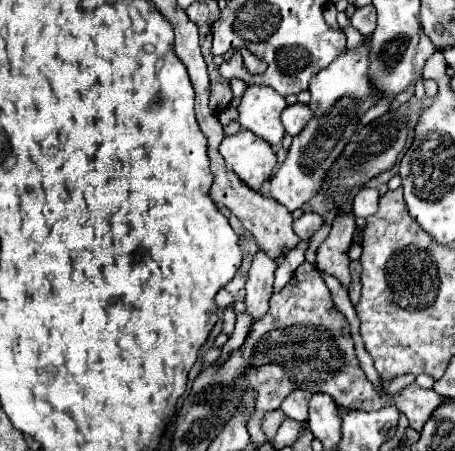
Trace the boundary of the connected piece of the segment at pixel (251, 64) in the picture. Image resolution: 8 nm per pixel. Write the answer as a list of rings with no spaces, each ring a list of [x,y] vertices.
[[[246,48],[240,50],[242,54],[242,60],[244,60],[244,68],[250,72],[250,74],[262,74],[267,69],[266,62],[262,62],[258,56],[254,56],[252,52],[248,52]]]

